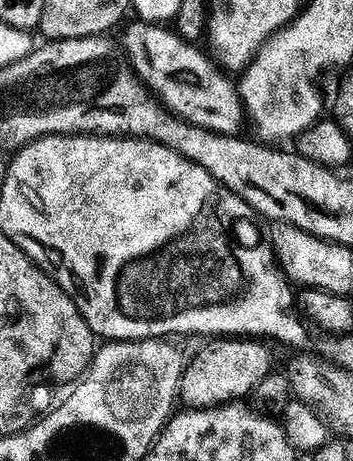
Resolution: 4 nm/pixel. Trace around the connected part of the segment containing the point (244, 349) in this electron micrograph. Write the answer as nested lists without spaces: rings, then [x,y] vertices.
[[[234,336],[231,337],[229,340],[214,340],[211,346],[206,346],[203,348],[202,351],[198,354],[198,360],[191,363],[187,369],[185,374],[182,377],[182,393],[180,395],[181,401],[185,403],[187,407],[190,408],[205,408],[208,406],[220,406],[228,402],[237,402],[239,400],[246,400],[249,399],[249,394],[253,395],[258,389],[260,389],[261,385],[264,384],[267,377],[270,374],[275,373],[276,366],[274,366],[274,354],[272,351],[269,350],[268,347],[265,346],[267,343],[262,340],[247,340],[245,337],[242,336]]]

